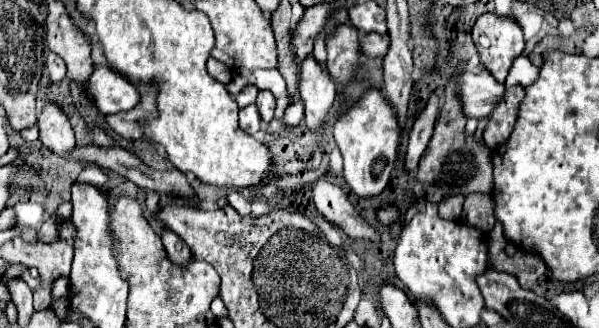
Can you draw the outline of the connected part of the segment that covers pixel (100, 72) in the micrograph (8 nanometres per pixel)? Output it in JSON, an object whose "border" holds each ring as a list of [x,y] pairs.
{"border":[[[95,66],[89,78],[89,96],[103,114],[127,112],[137,106],[141,98],[137,88],[109,66]]]}

